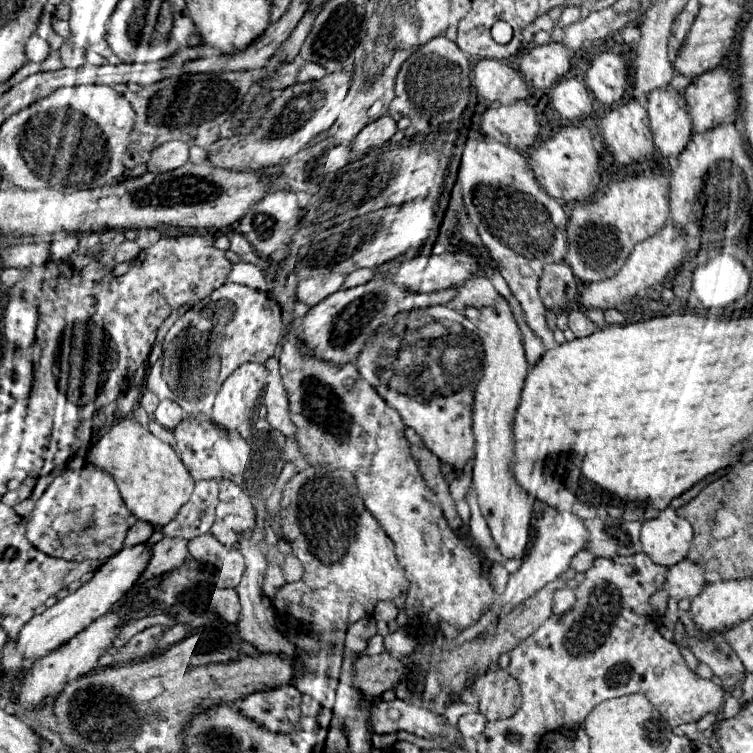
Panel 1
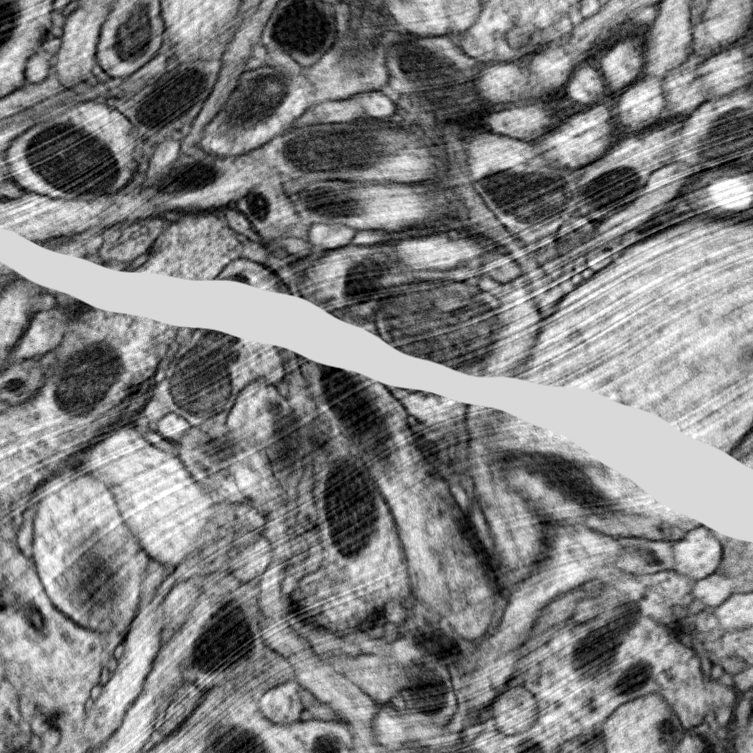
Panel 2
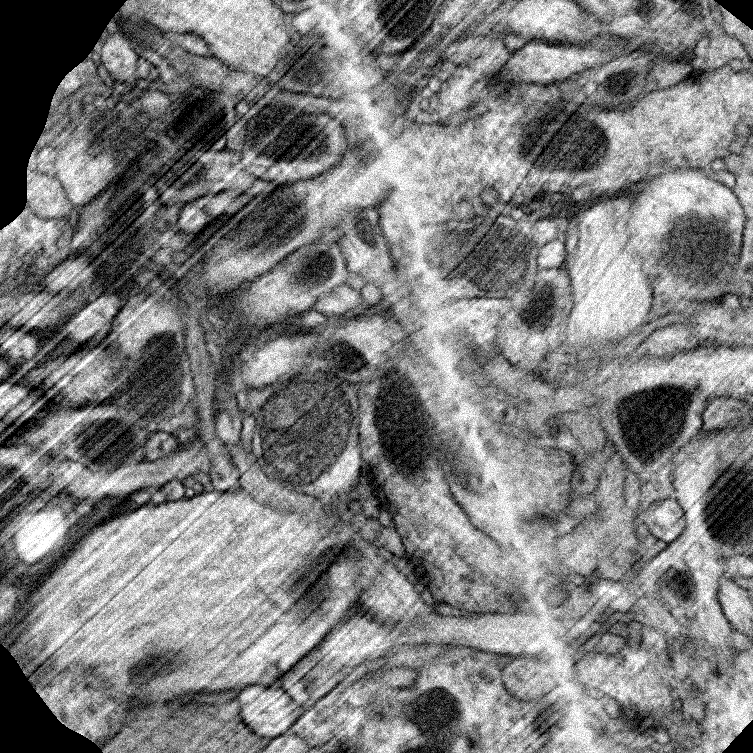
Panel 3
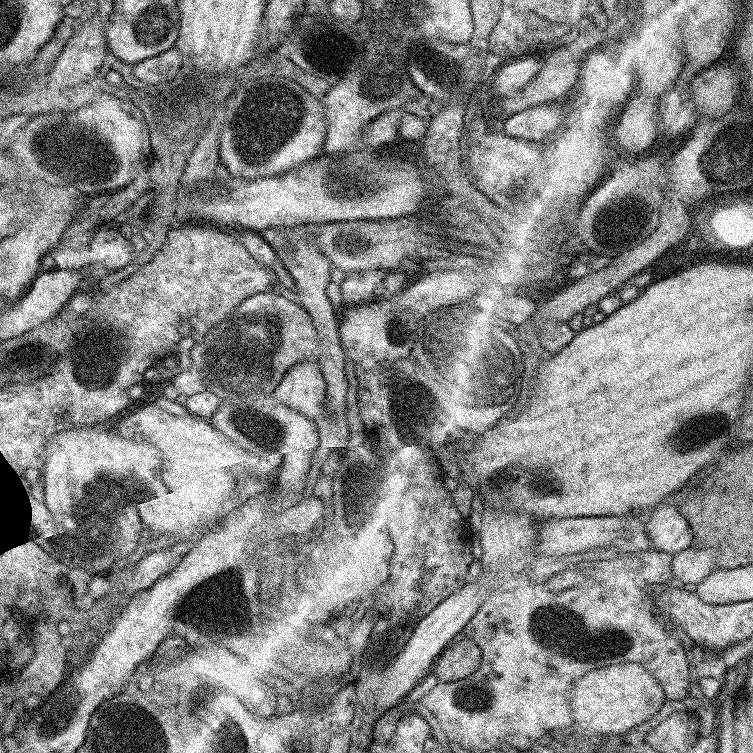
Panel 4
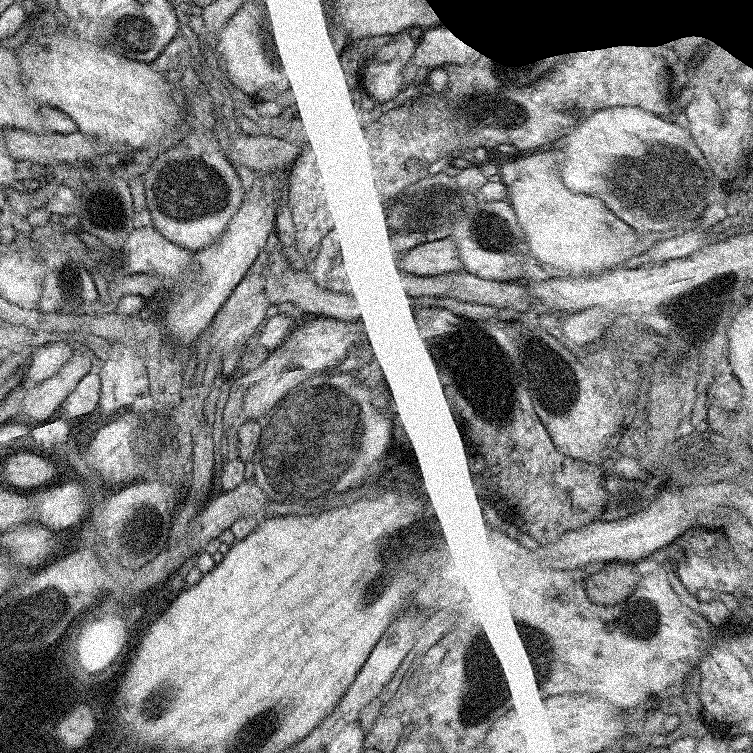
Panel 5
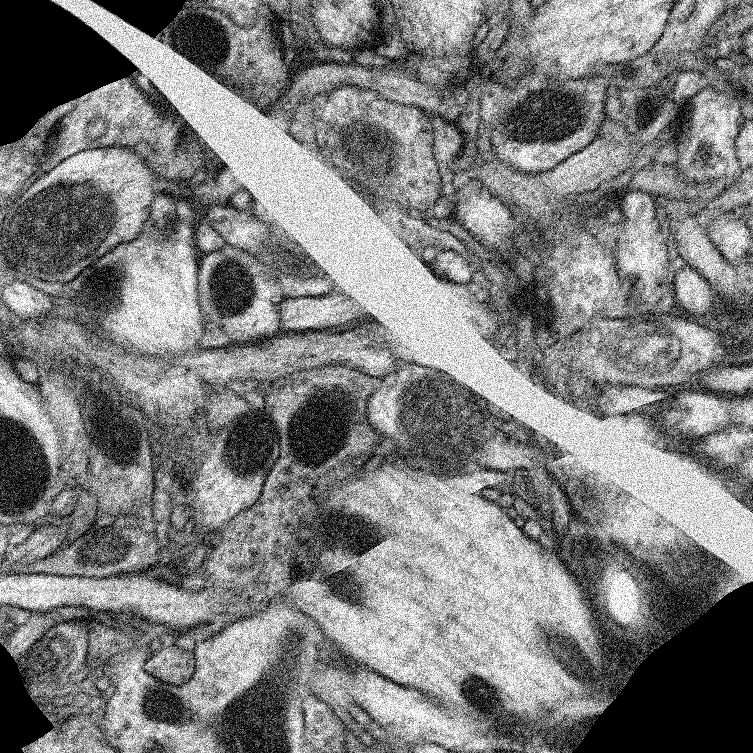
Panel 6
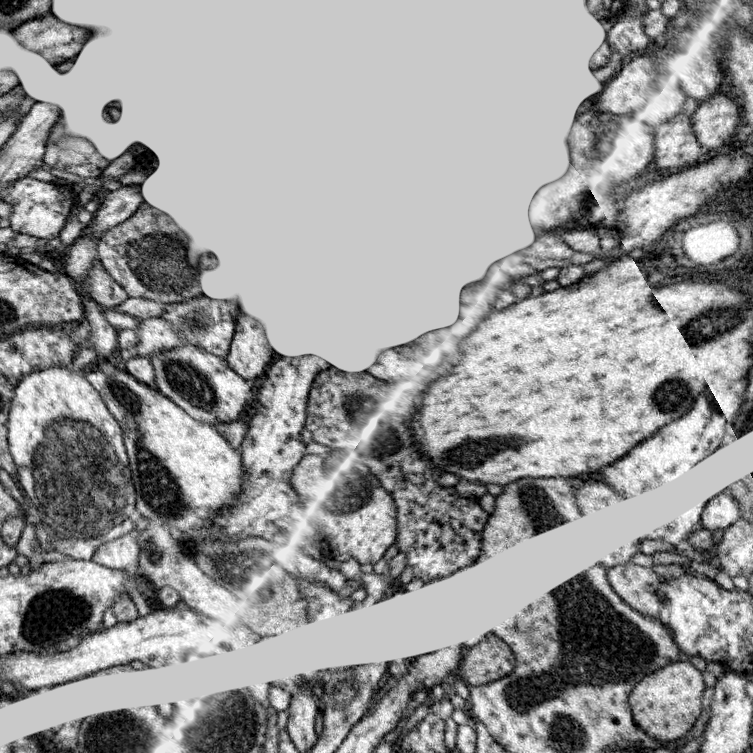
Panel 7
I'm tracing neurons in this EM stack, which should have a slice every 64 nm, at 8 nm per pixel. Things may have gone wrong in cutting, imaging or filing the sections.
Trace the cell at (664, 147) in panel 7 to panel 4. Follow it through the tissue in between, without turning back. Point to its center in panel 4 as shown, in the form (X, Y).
(676, 114)

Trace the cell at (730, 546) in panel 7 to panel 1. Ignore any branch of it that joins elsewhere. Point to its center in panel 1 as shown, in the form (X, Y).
(683, 580)

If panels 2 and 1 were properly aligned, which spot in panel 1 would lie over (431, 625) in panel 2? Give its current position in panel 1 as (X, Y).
(420, 618)

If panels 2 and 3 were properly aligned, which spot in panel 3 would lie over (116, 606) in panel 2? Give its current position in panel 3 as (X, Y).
(704, 277)

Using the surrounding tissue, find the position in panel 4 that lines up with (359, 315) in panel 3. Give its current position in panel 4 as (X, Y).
(359, 302)

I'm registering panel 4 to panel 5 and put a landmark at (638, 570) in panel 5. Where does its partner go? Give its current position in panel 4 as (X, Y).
(433, 680)

